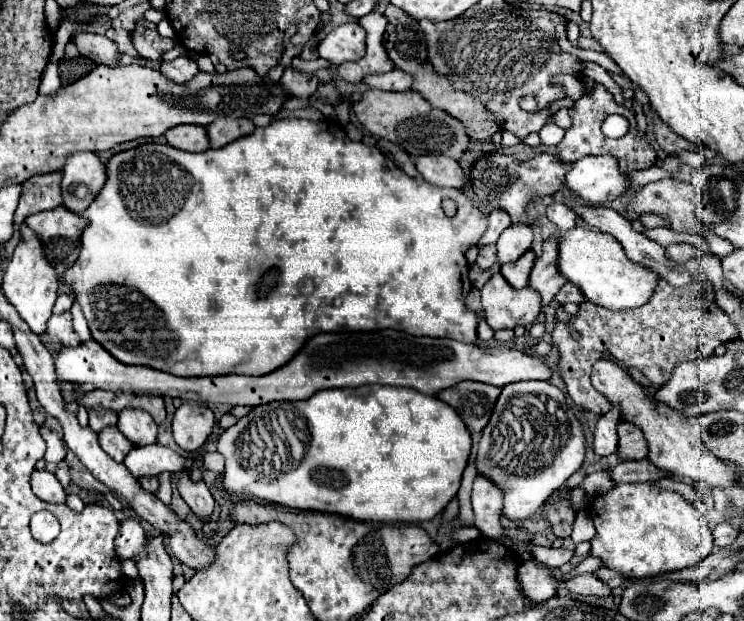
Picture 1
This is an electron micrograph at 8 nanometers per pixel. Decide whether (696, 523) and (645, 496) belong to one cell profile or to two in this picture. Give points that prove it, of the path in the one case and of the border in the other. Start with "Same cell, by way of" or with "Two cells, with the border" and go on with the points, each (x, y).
Same cell, by way of (680, 522), (653, 500)

